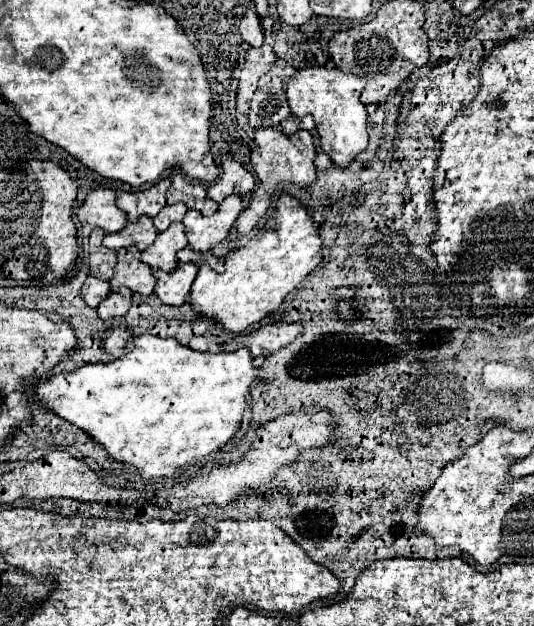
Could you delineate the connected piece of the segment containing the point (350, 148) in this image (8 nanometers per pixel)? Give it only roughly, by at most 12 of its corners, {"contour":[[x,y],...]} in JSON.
{"contour":[[298,70],[288,106],[312,114],[322,150],[346,168],[368,144],[366,82]]}

